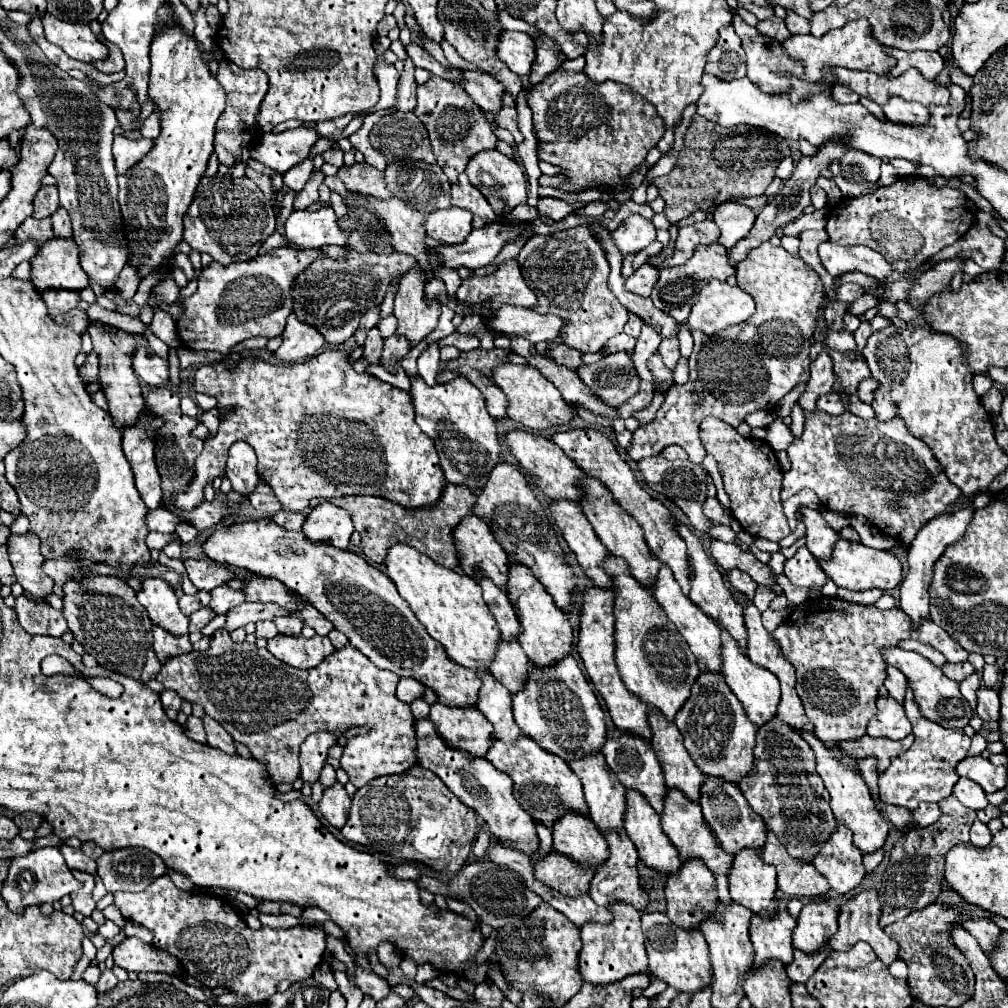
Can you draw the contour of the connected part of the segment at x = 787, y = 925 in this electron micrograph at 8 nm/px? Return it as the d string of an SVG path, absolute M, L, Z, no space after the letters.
M776 899L776 915L772 919L760 919L752 915L750 919L750 941L754 945L754 963L760 967L770 959L780 959L782 963L792 961L792 931L796 919L788 913L788 901Z

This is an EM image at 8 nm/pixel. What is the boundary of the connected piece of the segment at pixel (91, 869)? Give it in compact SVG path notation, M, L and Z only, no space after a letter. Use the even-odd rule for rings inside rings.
M62 845L60 851L62 851L62 855L64 855L64 859L66 859L66 865L68 865L70 869L86 871L86 873L90 873L90 875L96 873L96 861L90 859L90 857L86 857L80 849L72 849L72 847L68 847L68 845Z

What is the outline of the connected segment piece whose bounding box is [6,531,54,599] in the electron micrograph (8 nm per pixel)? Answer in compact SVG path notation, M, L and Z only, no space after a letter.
M30 531L24 535L10 535L6 547L10 553L16 579L24 587L24 591L28 591L36 599L44 599L48 593L52 593L54 583L40 569L44 557L40 553L38 535L32 535Z

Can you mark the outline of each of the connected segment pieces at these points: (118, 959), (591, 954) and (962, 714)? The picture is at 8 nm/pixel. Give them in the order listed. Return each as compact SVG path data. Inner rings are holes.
M126 937L122 943L118 943L112 949L114 963L126 971L158 971L158 973L170 973L178 975L184 969L178 967L176 957L168 955L154 945L148 945L140 941L138 937Z
M612 901L608 905L608 911L612 913L610 923L584 923L580 927L582 931L582 951L578 955L580 965L580 977L594 985L608 985L612 981L622 979L622 973L626 967L634 967L632 961L646 961L644 951L644 933L640 929L640 911L628 903Z
M900 647L886 649L884 659L886 659L888 665L898 667L906 675L908 685L914 691L914 699L916 699L916 703L920 707L920 713L926 719L930 719L930 721L934 721L934 723L938 723L942 727L950 727L950 729L962 729L962 727L966 727L970 723L972 709L970 709L968 701L958 691L958 685L952 679L948 679L940 671L940 667L936 667L930 659L918 655L916 651L904 651Z

